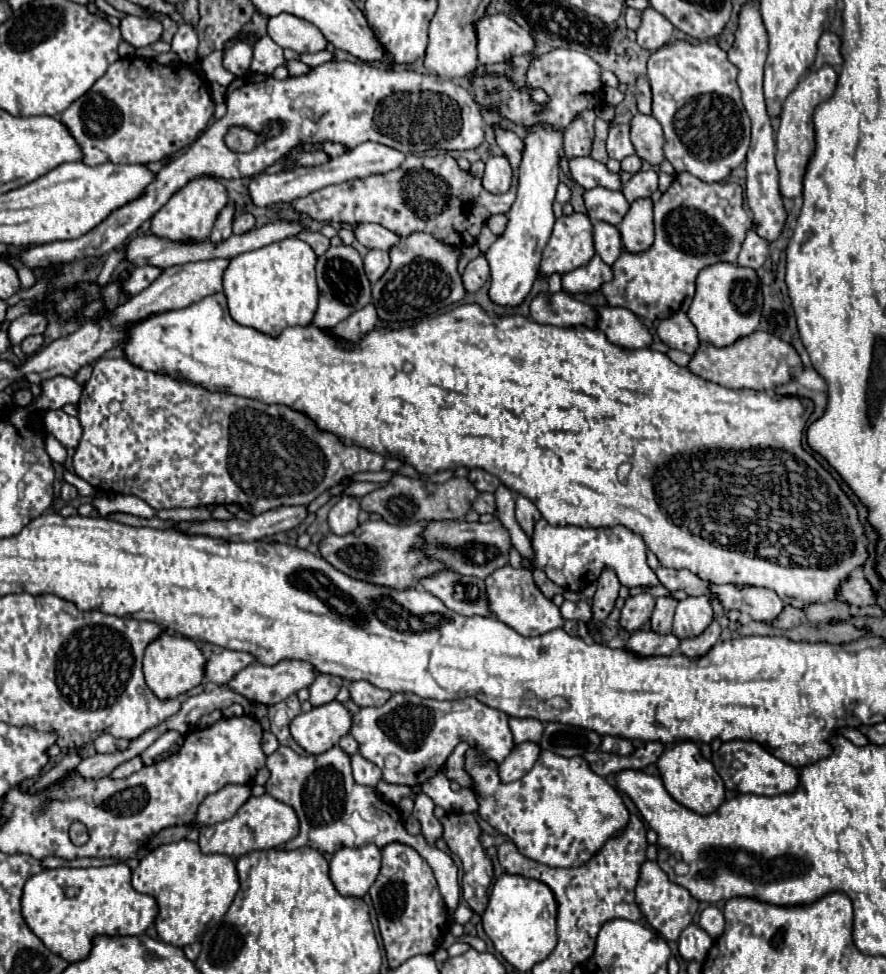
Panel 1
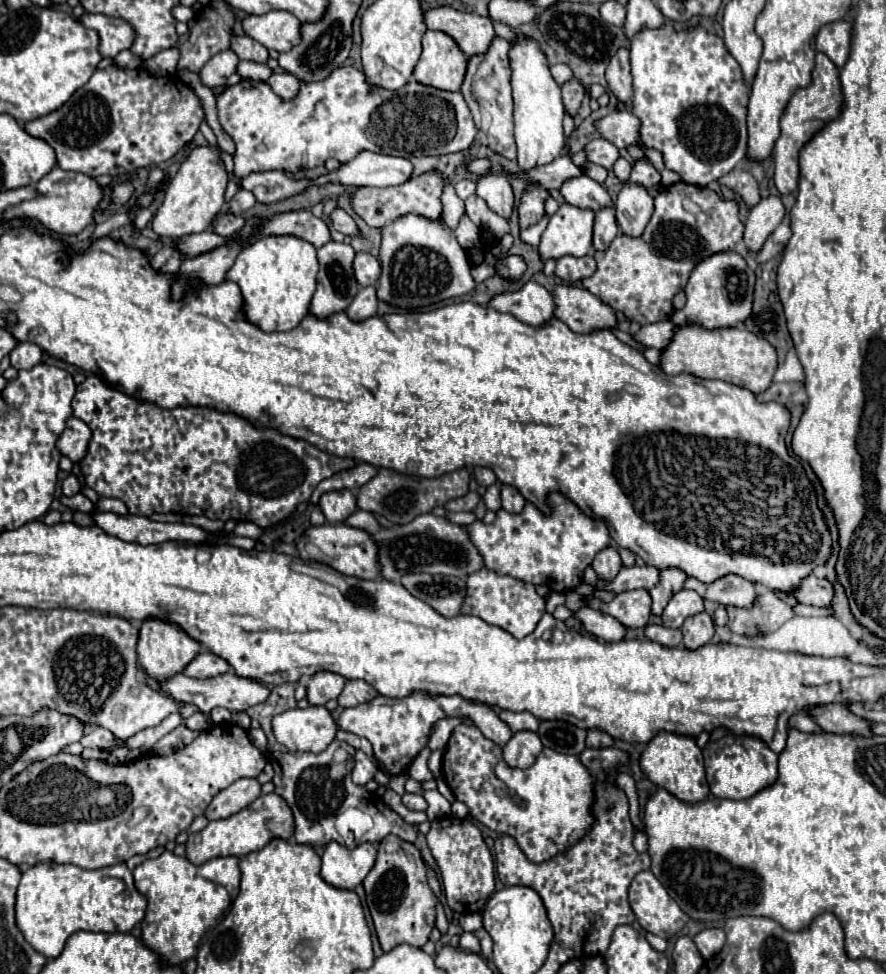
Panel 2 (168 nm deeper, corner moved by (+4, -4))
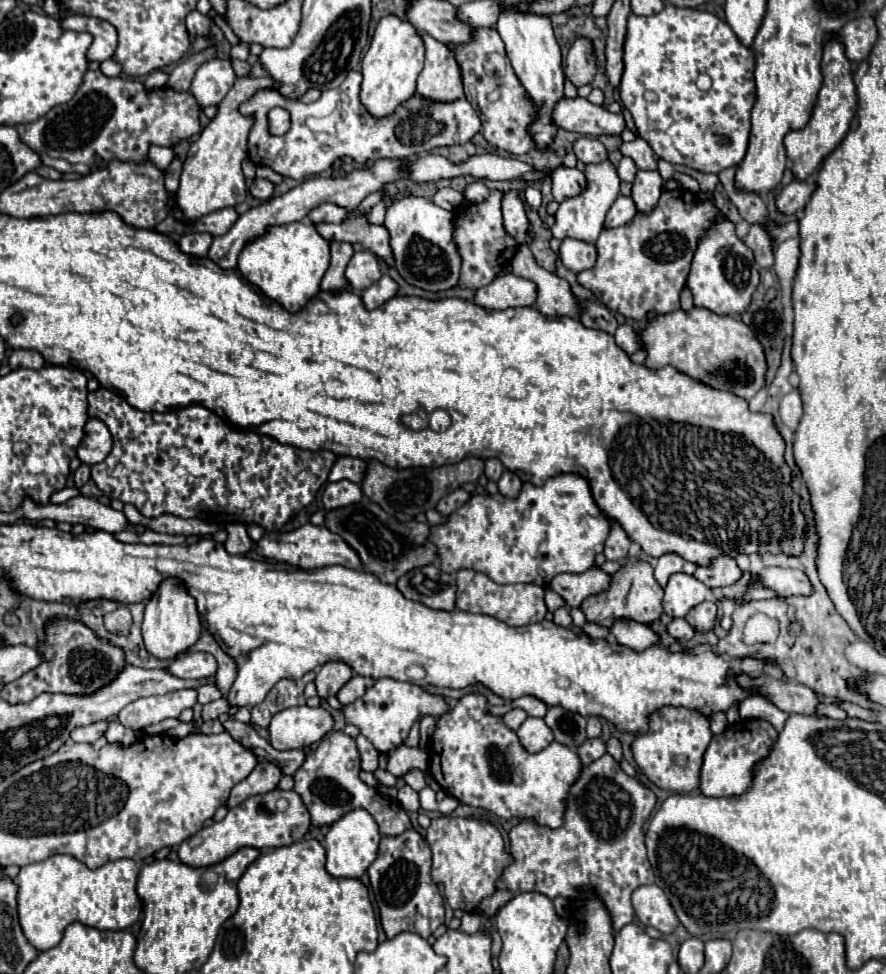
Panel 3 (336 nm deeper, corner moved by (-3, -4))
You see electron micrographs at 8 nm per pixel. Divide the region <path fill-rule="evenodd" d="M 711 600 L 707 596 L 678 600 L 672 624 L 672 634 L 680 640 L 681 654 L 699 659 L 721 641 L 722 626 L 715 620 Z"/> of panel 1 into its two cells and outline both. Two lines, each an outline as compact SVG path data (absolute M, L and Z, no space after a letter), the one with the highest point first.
M707 596L678 600L672 624L672 634L679 640L698 637L714 621L711 600Z
M714 619L704 633L701 633L698 637L680 640L678 650L683 656L689 657L689 659L699 659L699 657L709 653L711 648L721 641L723 637L719 637L721 634L724 634L722 626Z

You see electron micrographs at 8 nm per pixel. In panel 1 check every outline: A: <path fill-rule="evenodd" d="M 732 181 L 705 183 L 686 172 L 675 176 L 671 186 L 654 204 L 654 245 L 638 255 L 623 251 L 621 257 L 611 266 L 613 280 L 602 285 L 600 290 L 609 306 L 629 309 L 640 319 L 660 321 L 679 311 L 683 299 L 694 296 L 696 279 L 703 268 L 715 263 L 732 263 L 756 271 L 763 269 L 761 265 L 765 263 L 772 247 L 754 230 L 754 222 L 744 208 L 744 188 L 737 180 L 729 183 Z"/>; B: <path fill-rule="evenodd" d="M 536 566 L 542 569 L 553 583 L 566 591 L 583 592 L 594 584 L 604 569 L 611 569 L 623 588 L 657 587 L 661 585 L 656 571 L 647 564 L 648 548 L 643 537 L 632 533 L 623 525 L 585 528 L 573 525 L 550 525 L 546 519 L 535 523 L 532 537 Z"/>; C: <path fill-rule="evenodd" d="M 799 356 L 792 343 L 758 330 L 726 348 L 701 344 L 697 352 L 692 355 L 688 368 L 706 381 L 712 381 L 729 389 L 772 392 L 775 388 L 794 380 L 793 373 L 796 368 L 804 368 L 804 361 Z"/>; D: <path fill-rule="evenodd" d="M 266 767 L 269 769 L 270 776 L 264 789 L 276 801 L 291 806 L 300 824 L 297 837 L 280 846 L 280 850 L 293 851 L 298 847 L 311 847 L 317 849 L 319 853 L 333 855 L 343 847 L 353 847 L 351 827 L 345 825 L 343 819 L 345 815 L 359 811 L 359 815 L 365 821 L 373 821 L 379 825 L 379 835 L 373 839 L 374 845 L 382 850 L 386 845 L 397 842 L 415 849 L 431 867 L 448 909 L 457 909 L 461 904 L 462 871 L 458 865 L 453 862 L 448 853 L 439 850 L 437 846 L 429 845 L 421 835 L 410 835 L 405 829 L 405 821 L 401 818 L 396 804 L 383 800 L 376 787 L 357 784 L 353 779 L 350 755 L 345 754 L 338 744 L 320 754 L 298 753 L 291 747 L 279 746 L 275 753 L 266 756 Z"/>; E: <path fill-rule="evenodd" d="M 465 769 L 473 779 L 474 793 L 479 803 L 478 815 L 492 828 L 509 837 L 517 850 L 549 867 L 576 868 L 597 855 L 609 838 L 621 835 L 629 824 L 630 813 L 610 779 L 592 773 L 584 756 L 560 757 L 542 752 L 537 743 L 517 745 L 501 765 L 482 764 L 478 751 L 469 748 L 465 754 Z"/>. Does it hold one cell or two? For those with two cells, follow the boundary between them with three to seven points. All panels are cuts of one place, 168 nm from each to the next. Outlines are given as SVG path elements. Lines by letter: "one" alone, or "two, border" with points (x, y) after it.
A: two, border (753, 228), (746, 233), (737, 255), (737, 263)
B: one
C: one
D: one
E: two, border (542, 752), (521, 778), (510, 783), (504, 783), (498, 778), (498, 766)

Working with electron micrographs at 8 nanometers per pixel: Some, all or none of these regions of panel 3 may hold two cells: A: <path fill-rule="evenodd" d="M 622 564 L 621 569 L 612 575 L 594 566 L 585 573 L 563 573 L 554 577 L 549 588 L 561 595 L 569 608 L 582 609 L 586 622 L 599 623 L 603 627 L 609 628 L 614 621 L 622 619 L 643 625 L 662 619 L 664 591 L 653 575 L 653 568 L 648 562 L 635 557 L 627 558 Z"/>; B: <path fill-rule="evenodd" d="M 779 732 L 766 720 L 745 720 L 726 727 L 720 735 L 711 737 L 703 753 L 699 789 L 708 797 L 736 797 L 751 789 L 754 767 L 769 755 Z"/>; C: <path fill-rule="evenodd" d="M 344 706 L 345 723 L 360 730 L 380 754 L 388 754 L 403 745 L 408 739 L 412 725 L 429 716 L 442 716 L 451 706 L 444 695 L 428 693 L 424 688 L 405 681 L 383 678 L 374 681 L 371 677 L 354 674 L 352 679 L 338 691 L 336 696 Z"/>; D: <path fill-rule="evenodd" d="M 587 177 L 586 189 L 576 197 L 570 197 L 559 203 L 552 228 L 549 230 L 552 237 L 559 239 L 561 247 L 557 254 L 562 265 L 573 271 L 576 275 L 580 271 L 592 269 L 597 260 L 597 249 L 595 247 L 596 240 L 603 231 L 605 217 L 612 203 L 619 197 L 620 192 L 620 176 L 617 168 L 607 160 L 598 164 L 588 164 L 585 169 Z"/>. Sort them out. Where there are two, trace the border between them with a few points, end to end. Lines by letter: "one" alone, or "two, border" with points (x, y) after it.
A: two, border (612, 575), (609, 586), (605, 590), (591, 594), (579, 607)
B: one
C: two, border (375, 681), (359, 697), (344, 706)
D: two, border (561, 242), (568, 237), (594, 244)

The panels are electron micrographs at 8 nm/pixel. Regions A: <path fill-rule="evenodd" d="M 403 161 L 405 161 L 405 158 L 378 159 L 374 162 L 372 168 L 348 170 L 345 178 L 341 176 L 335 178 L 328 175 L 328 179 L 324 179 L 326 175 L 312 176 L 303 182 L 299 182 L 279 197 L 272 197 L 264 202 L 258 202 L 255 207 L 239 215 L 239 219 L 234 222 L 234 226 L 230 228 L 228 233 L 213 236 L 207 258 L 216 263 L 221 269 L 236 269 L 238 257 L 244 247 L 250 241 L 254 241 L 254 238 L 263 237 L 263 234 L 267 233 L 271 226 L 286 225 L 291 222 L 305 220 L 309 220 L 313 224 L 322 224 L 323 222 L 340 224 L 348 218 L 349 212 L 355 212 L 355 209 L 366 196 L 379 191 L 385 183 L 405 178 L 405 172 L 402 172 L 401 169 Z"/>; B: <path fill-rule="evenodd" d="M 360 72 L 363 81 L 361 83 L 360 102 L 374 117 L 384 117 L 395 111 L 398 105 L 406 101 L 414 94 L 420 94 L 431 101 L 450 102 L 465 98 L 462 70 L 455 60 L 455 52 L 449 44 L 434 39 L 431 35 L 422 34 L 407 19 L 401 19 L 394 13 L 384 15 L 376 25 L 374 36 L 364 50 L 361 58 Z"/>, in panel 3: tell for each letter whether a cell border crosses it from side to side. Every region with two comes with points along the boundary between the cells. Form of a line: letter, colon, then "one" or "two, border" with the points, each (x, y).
A: two, border (348, 212), (339, 204), (323, 202), (307, 214), (306, 217), (308, 219)
B: two, border (422, 34), (425, 50), (424, 61), (416, 78), (415, 91), (417, 93)

